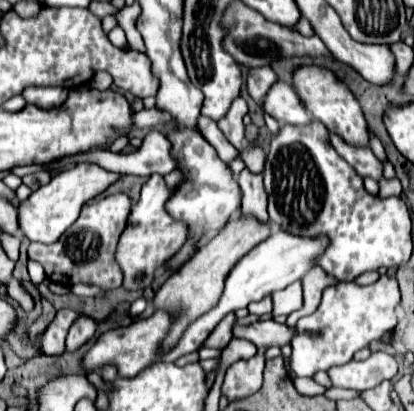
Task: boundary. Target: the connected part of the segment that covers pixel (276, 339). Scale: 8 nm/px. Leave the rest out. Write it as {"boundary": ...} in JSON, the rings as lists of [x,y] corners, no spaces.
{"boundary":[[[270,319],[270,321],[258,321],[254,325],[234,323],[232,335],[236,339],[252,341],[256,347],[272,347],[272,345],[282,347],[284,343],[288,343],[292,339],[294,329],[288,329],[286,325],[280,325],[280,323]]]}

